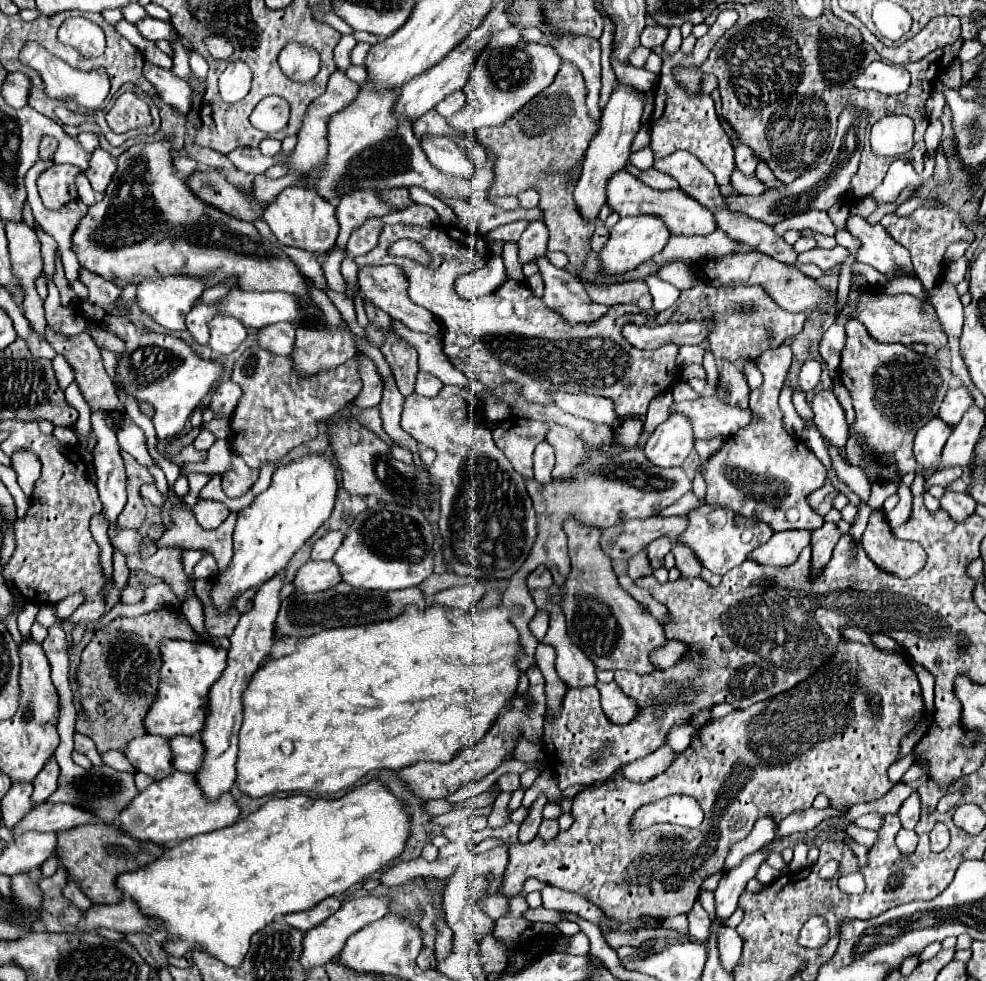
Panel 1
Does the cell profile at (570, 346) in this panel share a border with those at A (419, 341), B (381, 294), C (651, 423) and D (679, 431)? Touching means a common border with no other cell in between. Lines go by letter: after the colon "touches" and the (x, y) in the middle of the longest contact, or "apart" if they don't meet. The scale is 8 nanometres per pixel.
A: touches (451, 361)
B: touches (406, 291)
C: touches (652, 399)
D: apart

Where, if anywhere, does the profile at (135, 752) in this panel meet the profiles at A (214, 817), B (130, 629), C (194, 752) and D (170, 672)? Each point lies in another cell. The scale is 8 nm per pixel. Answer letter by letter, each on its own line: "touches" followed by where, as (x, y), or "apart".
A: touches (165, 777)
B: touches (131, 740)
C: touches (171, 755)
D: touches (158, 734)

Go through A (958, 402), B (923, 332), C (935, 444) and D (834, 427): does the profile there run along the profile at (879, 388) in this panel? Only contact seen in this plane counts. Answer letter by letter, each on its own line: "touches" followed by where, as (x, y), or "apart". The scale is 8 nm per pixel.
A: touches (941, 402)
B: touches (876, 338)
C: touches (914, 440)
D: touches (846, 440)

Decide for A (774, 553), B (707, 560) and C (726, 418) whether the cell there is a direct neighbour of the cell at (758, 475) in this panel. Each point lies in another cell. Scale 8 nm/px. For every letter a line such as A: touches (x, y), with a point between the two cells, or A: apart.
A: touches (793, 529)
B: touches (742, 515)
C: touches (743, 427)

